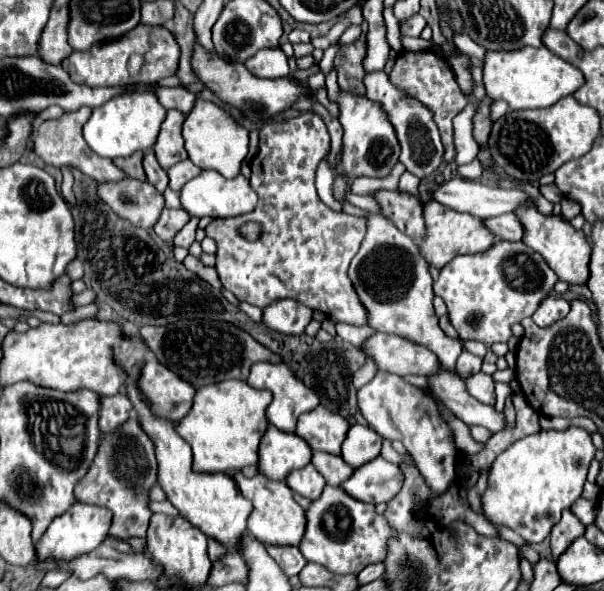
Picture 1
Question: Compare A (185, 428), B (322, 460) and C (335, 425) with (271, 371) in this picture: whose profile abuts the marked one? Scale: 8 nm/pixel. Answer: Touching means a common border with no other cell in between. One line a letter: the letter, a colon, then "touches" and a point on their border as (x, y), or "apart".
A: touches (269, 402)
B: apart
C: touches (301, 414)

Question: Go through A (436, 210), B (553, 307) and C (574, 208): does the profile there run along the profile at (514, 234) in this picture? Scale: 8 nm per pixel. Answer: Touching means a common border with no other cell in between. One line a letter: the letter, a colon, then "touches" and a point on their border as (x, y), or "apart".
A: touches (490, 229)
B: apart
C: apart

